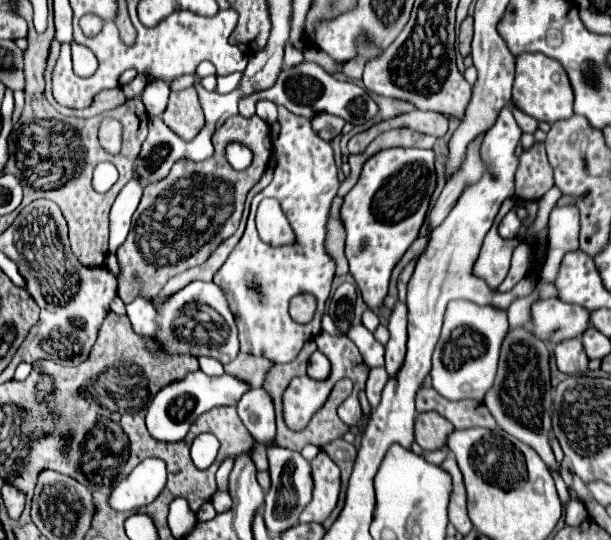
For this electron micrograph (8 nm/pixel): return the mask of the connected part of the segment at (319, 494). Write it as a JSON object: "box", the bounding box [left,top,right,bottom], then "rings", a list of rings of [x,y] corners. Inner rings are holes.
{"box":[299,452,339,522],"rings":[[[319,452],[315,460],[311,460],[313,474],[313,500],[305,506],[299,516],[299,522],[323,522],[337,504],[339,498],[339,466],[325,454]]]}

